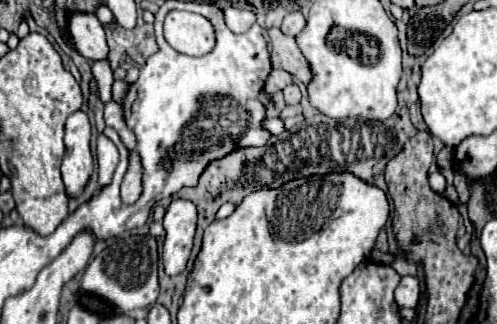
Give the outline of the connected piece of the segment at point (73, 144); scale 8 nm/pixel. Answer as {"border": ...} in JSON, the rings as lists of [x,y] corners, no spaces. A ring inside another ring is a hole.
{"border":[[[76,111],[66,121],[66,155],[62,159],[62,181],[70,197],[78,197],[92,175],[90,123],[84,111]]]}

